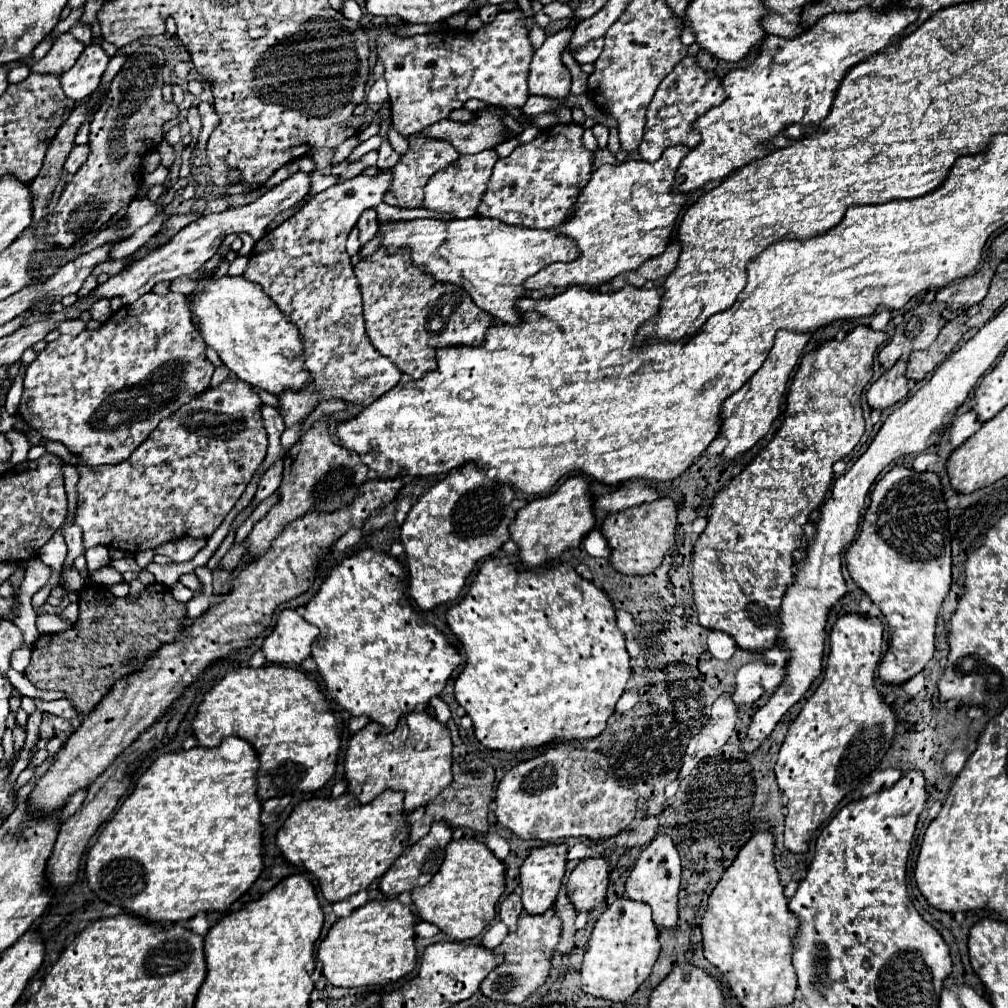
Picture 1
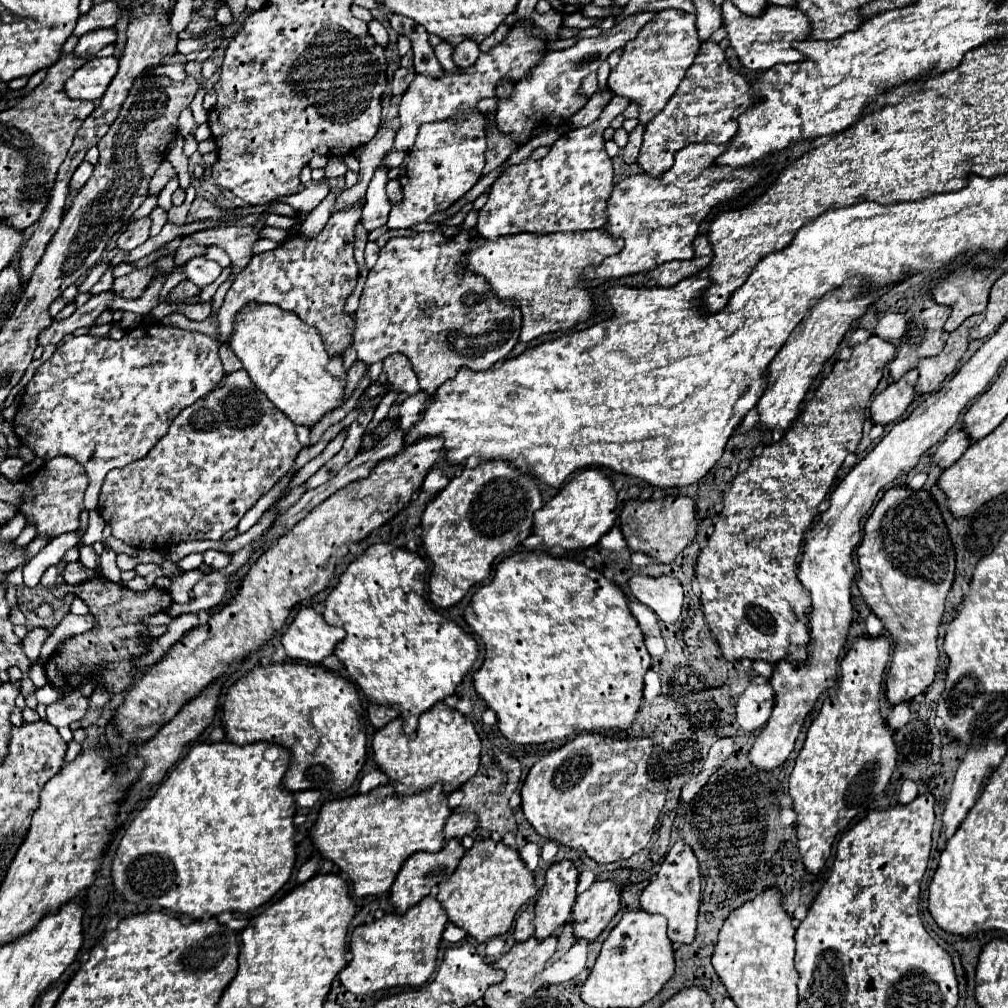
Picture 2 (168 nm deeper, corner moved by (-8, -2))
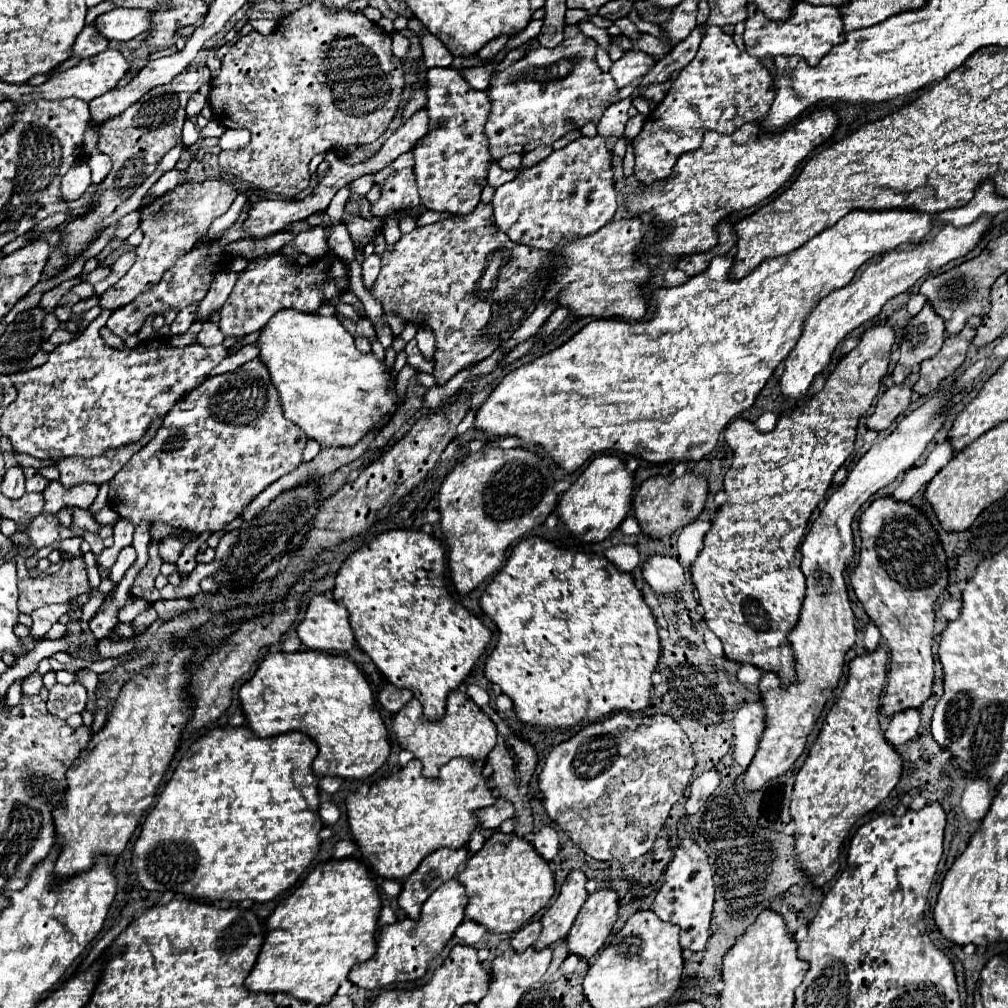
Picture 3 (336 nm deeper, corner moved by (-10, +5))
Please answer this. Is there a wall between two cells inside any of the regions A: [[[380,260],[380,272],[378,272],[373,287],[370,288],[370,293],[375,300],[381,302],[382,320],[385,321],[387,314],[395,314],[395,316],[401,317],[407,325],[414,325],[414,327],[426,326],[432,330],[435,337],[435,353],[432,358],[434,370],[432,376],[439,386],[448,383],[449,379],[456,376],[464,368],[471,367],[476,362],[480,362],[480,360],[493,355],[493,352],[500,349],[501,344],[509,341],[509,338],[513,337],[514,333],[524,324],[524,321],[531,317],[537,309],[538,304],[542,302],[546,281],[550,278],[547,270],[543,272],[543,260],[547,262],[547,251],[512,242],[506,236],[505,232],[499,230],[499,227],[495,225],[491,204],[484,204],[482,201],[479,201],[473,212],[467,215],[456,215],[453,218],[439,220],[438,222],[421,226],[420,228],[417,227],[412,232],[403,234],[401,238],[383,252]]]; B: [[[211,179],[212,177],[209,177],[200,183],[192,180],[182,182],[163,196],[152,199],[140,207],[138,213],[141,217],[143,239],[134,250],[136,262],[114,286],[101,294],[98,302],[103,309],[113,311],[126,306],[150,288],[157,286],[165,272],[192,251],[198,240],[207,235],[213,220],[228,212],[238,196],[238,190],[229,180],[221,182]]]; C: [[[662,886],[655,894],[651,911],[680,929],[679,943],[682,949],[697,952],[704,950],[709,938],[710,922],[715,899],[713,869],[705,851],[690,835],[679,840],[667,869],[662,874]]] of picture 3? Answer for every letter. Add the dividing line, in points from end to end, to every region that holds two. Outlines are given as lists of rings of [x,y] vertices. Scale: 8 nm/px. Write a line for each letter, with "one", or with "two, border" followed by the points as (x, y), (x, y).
A: one
B: one
C: one

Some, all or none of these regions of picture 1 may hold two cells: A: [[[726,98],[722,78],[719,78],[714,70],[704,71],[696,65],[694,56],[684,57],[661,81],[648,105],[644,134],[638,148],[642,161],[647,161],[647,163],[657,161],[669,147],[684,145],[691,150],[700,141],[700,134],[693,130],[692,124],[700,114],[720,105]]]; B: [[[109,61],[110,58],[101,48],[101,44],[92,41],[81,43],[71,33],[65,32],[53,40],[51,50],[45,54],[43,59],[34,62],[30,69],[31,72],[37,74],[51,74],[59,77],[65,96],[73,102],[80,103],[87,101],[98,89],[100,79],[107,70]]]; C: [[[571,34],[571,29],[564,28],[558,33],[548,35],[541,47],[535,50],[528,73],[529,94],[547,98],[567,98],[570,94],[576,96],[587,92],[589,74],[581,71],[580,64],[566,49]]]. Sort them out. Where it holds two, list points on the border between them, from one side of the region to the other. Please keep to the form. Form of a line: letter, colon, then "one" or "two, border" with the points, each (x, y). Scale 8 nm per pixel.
A: one
B: two, border (86, 43), (74, 63), (59, 77)
C: two, border (565, 48), (560, 53), (560, 60), (570, 75), (570, 93)

